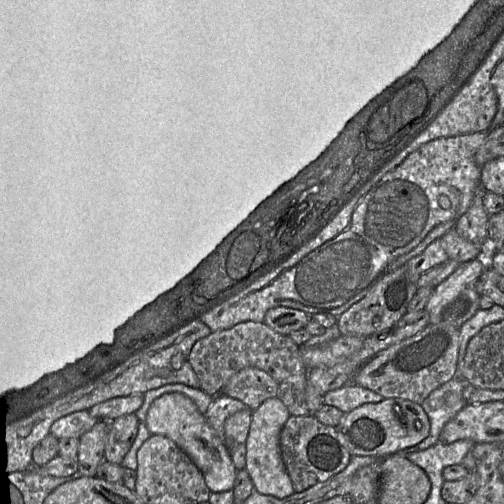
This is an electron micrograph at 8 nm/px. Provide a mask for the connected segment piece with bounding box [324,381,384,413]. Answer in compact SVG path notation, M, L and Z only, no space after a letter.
M350 381L342 387L326 393L324 403L340 409L343 413L349 413L363 404L378 403L383 399L382 395Z

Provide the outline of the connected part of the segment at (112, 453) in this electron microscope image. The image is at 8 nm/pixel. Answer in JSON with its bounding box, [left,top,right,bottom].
[104,414,139,464]

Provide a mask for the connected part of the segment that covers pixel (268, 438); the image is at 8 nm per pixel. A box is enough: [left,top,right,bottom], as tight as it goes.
[246,397,295,498]

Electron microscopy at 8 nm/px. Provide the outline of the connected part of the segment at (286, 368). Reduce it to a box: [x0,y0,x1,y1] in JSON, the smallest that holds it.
[189,322,306,395]

